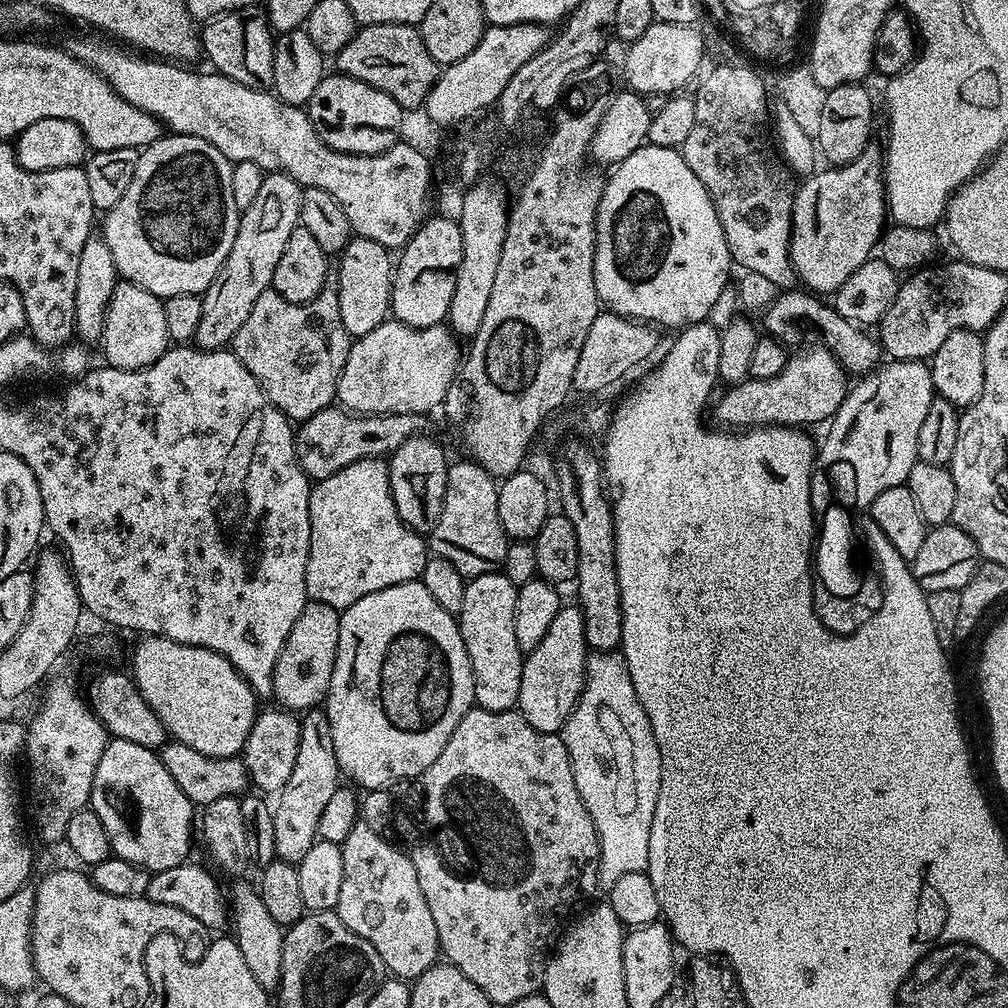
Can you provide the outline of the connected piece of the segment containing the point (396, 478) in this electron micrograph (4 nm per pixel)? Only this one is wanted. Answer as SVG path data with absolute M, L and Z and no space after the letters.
M427 434L412 436L402 442L402 446L398 446L398 450L388 460L388 477L394 506L402 522L406 522L406 526L410 526L415 532L431 533L442 514L442 498L446 494L449 463L449 457L444 457L443 450Z

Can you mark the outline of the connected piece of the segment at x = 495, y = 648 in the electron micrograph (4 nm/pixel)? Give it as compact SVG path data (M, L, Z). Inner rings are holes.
M499 571L471 577L465 583L464 589L466 598L462 598L458 623L472 667L475 707L495 712L511 712L518 705L518 690L522 686L522 666L525 658L525 653L521 652L518 646L518 638L514 638L514 602L517 585L512 584L510 578L504 576L503 571Z

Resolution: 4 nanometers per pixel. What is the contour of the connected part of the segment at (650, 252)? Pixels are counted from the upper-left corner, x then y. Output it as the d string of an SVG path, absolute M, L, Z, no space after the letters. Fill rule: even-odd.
M650 143L634 150L634 154L621 160L611 172L612 177L607 177L604 193L596 207L594 286L601 305L607 311L661 329L680 330L707 321L728 284L728 271L733 271L734 265L726 234L718 222L706 186L698 182L698 174L686 166L677 149Z

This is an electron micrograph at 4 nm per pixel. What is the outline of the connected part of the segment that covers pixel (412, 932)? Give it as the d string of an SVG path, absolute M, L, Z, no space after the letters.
M357 822L346 834L342 845L342 891L334 911L346 927L378 950L393 977L411 982L437 963L441 955L438 930L434 930L430 906L422 898L411 855L384 839L388 838L363 822Z

